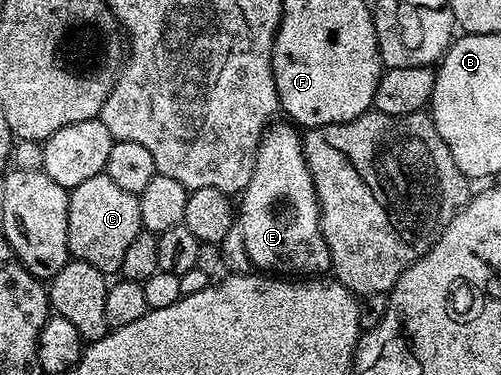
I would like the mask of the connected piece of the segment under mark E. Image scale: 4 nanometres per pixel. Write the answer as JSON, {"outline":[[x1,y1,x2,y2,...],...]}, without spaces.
{"outline":[[274,123,262,134,252,175,240,194,236,228,242,233,251,266,266,275,310,279,330,269,328,247,318,222,318,200,302,154,302,138,293,124]]}

